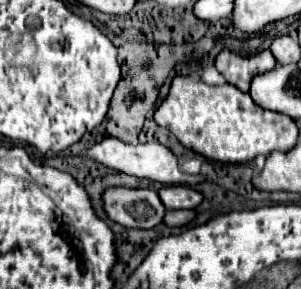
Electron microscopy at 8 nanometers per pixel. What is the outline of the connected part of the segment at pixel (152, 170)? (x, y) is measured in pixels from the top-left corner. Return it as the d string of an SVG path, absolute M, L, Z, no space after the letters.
M106 137L102 139L100 143L92 145L88 149L88 157L92 157L94 161L110 167L110 169L116 169L120 173L126 173L126 175L134 175L134 177L140 177L140 179L150 179L150 181L158 181L162 185L198 185L198 183L204 183L206 177L202 175L188 175L188 173L182 173L178 169L178 161L176 161L176 155L160 145L160 143L140 143L140 145L128 145L128 143L122 143L120 139L114 139L114 137Z

